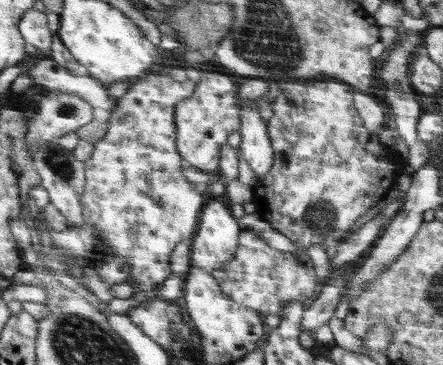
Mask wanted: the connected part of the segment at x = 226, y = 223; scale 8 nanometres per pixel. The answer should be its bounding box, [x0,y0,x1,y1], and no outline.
[190,197,241,273]

